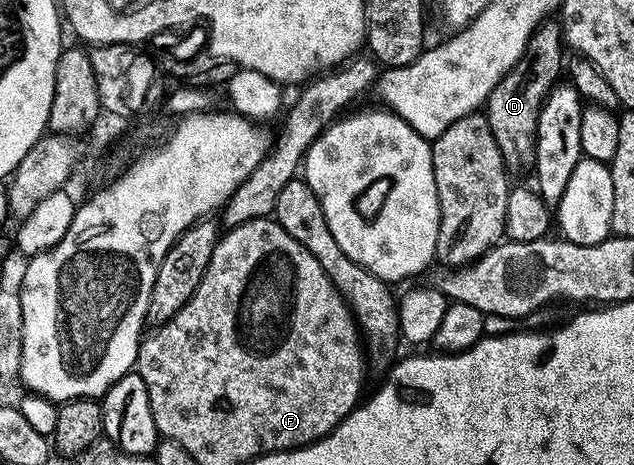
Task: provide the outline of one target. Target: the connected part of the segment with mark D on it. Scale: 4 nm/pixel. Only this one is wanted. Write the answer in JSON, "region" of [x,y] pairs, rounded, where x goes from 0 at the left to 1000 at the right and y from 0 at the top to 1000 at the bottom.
{"region":[[[855,52],[834,82],[828,116],[815,131],[808,151],[801,151],[781,181],[774,206],[763,224],[762,243],[781,292],[781,308],[795,340],[801,368],[819,361],[836,363],[844,351],[845,262],[850,258],[853,228],[868,194],[880,178],[888,159],[888,73],[868,52]]]}

